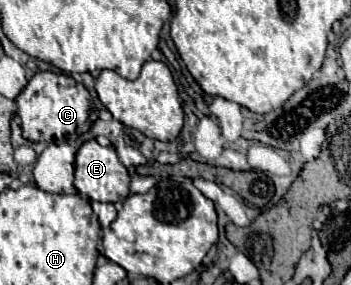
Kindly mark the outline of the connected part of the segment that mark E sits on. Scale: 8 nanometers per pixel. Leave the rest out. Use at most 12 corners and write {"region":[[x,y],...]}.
{"region":[[95,139],[75,157],[75,187],[91,201],[119,203],[129,173]]}

